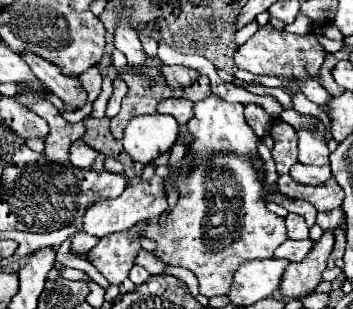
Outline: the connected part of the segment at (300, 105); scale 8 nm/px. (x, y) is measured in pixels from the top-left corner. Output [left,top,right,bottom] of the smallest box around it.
[290,93,332,140]

